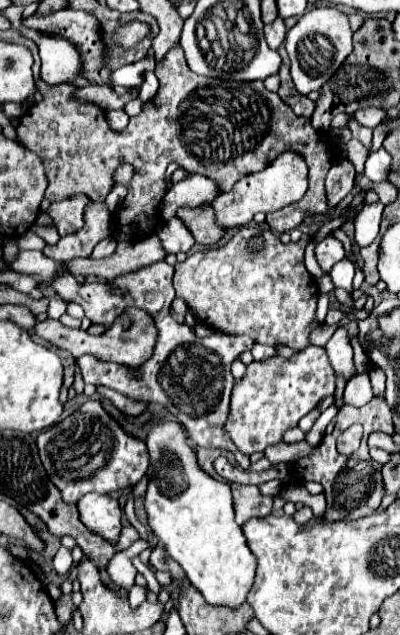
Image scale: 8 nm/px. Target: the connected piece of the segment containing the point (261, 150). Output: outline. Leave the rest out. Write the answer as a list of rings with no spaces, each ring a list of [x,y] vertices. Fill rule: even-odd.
[[[177,44],[167,52],[163,62],[155,66],[155,74],[159,78],[159,92],[155,98],[143,104],[141,114],[133,116],[127,124],[125,130],[111,130],[105,118],[105,112],[99,110],[97,106],[91,104],[81,104],[73,100],[73,86],[69,84],[59,84],[59,86],[49,86],[37,82],[37,90],[43,96],[41,102],[31,106],[25,116],[21,116],[19,126],[17,126],[17,140],[37,152],[43,158],[49,186],[45,192],[45,198],[49,202],[55,200],[65,200],[75,194],[87,194],[91,200],[105,200],[111,188],[115,186],[115,170],[121,164],[131,164],[135,174],[129,182],[129,192],[125,196],[125,202],[121,204],[121,210],[115,216],[117,224],[129,224],[135,220],[137,214],[147,214],[147,216],[157,216],[159,204],[165,194],[165,170],[169,162],[179,164],[181,168],[189,170],[191,174],[207,174],[217,178],[219,186],[223,186],[223,192],[231,190],[231,186],[247,176],[249,172],[259,172],[265,166],[269,166],[281,152],[291,150],[299,152],[309,166],[309,188],[303,198],[296,203],[286,206],[281,210],[266,214],[266,222],[270,228],[276,232],[287,232],[297,228],[307,216],[313,214],[325,214],[327,212],[327,198],[325,198],[325,174],[331,166],[329,156],[333,154],[335,146],[329,146],[329,140],[325,134],[317,132],[307,118],[295,116],[293,110],[279,98],[279,94],[269,92],[261,80],[255,82],[237,82],[237,80],[225,80],[225,78],[207,78],[193,74],[183,58],[183,50]]]

